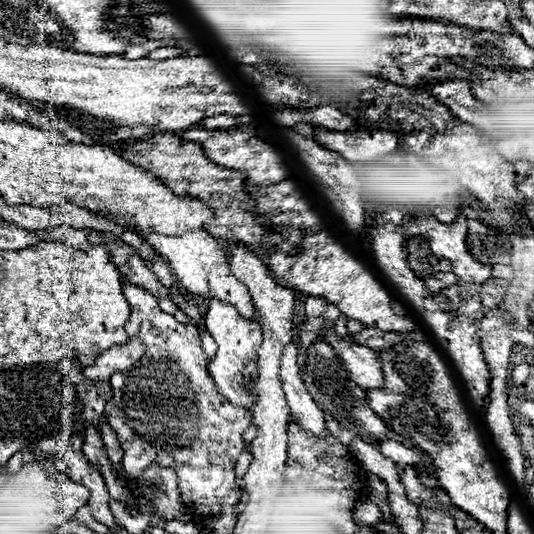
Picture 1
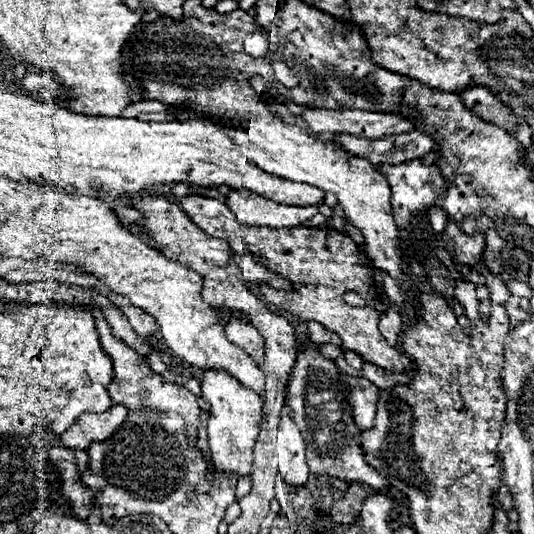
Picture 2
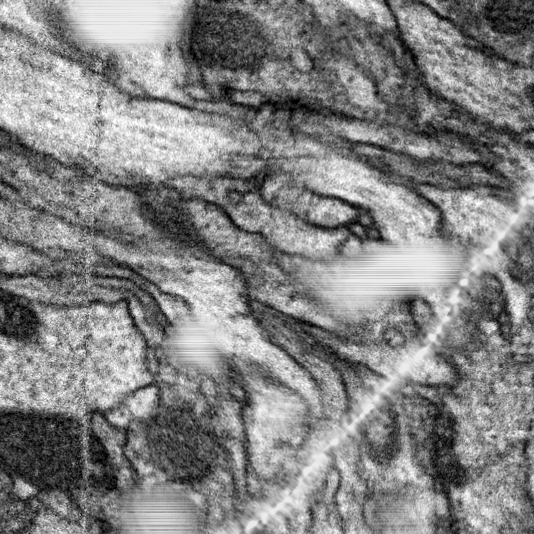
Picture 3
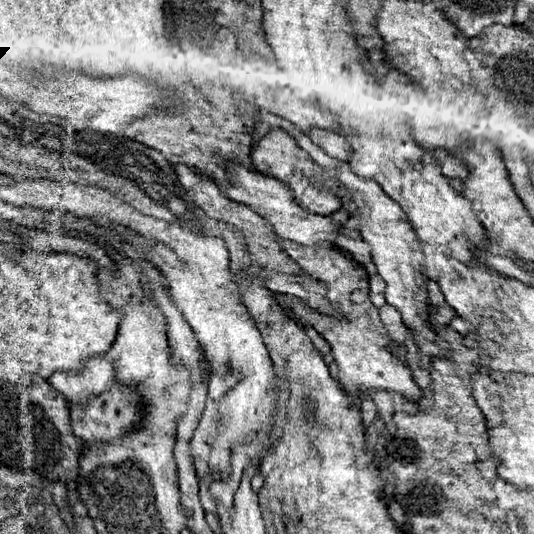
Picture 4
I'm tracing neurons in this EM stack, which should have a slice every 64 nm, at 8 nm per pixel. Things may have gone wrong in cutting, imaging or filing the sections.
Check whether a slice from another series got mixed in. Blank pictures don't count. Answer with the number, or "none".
none

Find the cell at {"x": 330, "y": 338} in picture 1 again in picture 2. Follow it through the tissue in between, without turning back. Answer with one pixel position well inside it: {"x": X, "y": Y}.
{"x": 364, "y": 394}

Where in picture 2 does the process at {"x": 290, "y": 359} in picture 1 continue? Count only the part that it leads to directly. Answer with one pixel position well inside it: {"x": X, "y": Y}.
{"x": 290, "y": 452}

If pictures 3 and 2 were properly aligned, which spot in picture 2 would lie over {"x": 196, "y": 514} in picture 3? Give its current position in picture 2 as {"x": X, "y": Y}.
{"x": 160, "y": 526}

